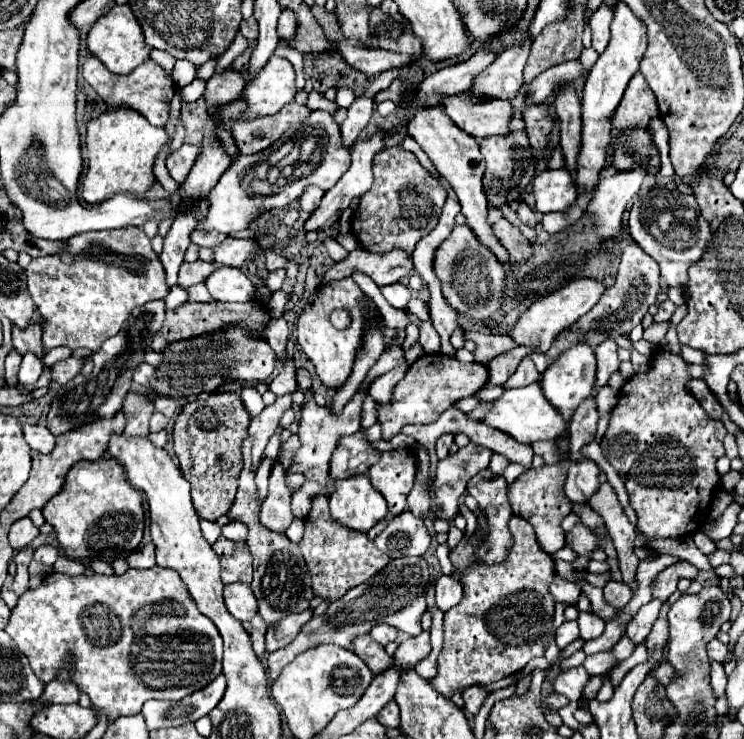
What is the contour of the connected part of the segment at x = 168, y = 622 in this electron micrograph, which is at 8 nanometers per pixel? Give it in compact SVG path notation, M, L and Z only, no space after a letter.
M162 566L148 570L132 568L120 576L48 574L40 588L26 590L18 598L6 632L30 660L34 674L44 682L54 680L56 670L70 662L74 666L74 672L70 672L72 682L82 686L110 720L138 714L142 704L150 698L182 700L222 674L222 638L218 628L196 608L178 572Z

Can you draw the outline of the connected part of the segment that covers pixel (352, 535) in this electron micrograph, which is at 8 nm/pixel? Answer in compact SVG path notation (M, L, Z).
M318 494L312 502L312 510L306 516L304 538L300 540L300 550L306 560L306 566L312 576L312 592L324 602L332 604L340 600L350 588L366 582L388 564L388 556L382 554L366 532L356 532L338 524L330 514L329 500L326 494Z

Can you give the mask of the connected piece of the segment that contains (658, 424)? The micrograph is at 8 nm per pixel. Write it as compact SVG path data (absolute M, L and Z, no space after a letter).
M656 352L646 372L634 374L620 390L620 400L612 410L608 430L602 438L602 450L608 462L618 470L630 496L630 506L638 516L638 530L648 540L680 538L700 530L706 522L710 496L716 490L720 478L716 472L716 460L724 456L724 436L728 434L720 420L710 420L694 394L686 388L690 382L688 364L682 356L672 352Z

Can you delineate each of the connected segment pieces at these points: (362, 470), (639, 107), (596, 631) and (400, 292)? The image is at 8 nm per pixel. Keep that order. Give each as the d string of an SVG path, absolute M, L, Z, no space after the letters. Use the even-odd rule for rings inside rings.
M360 428L356 434L342 436L330 460L330 480L366 474L370 466L380 460L380 456L382 452L372 446L364 428Z
M638 72L626 92L622 102L618 104L616 112L612 114L610 122L614 130L624 130L624 128L646 128L650 118L658 116L658 106L654 100L654 92L650 92L650 86L646 84L644 76Z
M580 612L576 622L580 626L580 638L582 640L598 638L604 632L604 620L600 620L598 616L592 616L590 612Z
M394 282L382 288L382 294L388 298L388 304L392 304L394 308L406 308L408 300L412 298L408 286L404 286L402 282Z

